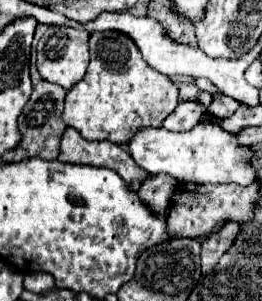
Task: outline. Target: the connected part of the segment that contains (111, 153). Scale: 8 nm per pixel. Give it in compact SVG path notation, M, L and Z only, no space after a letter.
M68 128L62 136L60 146L60 162L72 162L72 164L90 164L90 166L104 166L116 170L124 182L144 180L146 172L142 172L132 156L122 148L108 140L102 142L88 142L84 140L74 128Z

